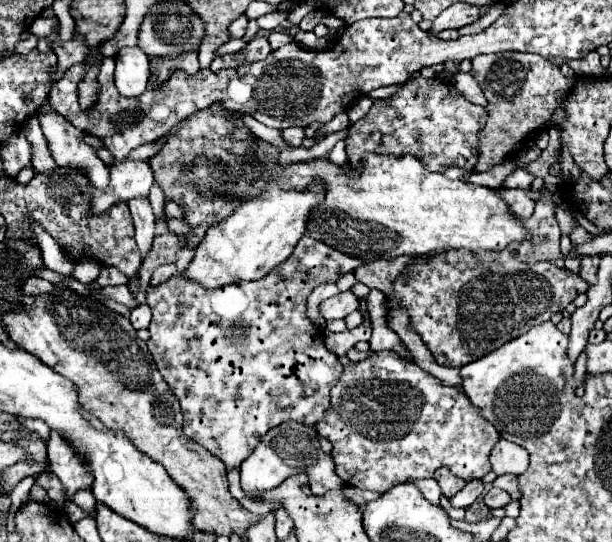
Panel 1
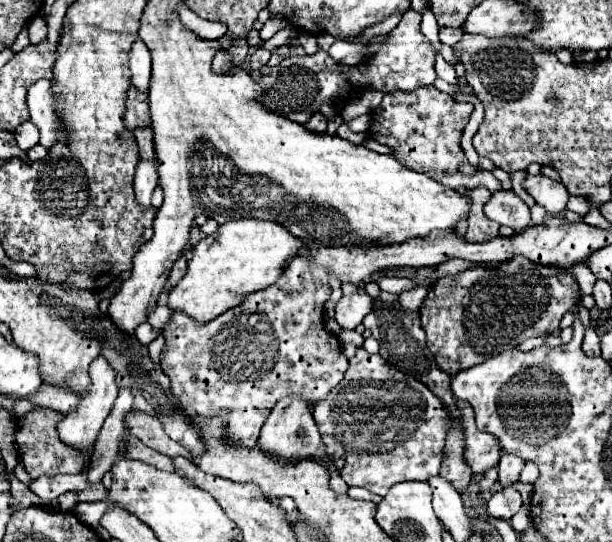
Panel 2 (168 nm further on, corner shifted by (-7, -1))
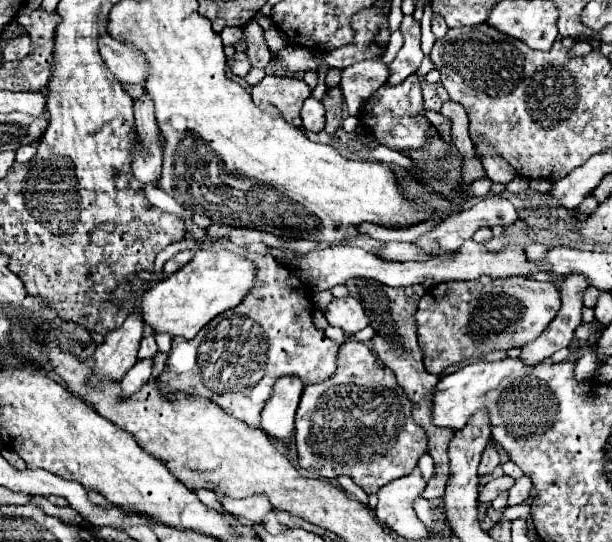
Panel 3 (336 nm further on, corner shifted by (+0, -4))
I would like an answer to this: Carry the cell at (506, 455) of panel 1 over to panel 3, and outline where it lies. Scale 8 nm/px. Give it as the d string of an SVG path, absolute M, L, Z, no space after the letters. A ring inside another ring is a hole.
M498 476L498 478L492 478L492 480L482 488L482 492L478 494L478 500L484 502L484 504L488 504L488 502L492 502L500 492L510 490L512 484L514 484L514 480L512 480L510 476Z

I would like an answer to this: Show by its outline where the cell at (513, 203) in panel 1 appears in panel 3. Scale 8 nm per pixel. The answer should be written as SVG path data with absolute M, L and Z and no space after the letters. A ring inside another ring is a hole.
M488 196L488 198L482 198L478 204L474 204L472 208L468 210L460 210L456 214L450 214L448 218L444 218L436 228L432 228L430 232L426 232L424 236L420 236L416 242L420 244L420 248L424 248L428 254L442 254L442 252L456 252L464 240L470 240L472 234L482 228L482 226L512 226L516 222L518 214L516 214L516 208L512 206L510 200L502 198L502 196Z

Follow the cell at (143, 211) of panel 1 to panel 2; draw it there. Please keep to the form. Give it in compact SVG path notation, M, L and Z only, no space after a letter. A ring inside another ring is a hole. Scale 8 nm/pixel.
M141 161L137 165L137 171L135 171L135 199L141 207L149 209L151 207L151 195L153 195L153 189L157 187L157 169L153 167L153 163L145 163Z

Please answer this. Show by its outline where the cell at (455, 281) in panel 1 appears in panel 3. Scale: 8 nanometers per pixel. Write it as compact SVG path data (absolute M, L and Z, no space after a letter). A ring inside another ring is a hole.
M482 276L474 282L438 284L420 298L414 316L424 366L430 374L438 376L444 368L470 356L488 354L492 350L520 348L526 342L538 338L558 310L560 292L550 282L538 282L520 276L506 280Z

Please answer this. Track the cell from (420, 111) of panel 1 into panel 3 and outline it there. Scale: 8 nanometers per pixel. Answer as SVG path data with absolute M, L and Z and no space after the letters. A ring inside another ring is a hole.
M408 76L408 80L404 80L404 84L380 86L368 98L368 106L366 104L362 106L360 120L362 120L364 128L372 136L376 136L376 140L380 144L384 144L392 150L418 150L424 146L426 130L430 128L430 122L422 112L424 112L424 106L422 106L422 90L420 90L418 76Z

